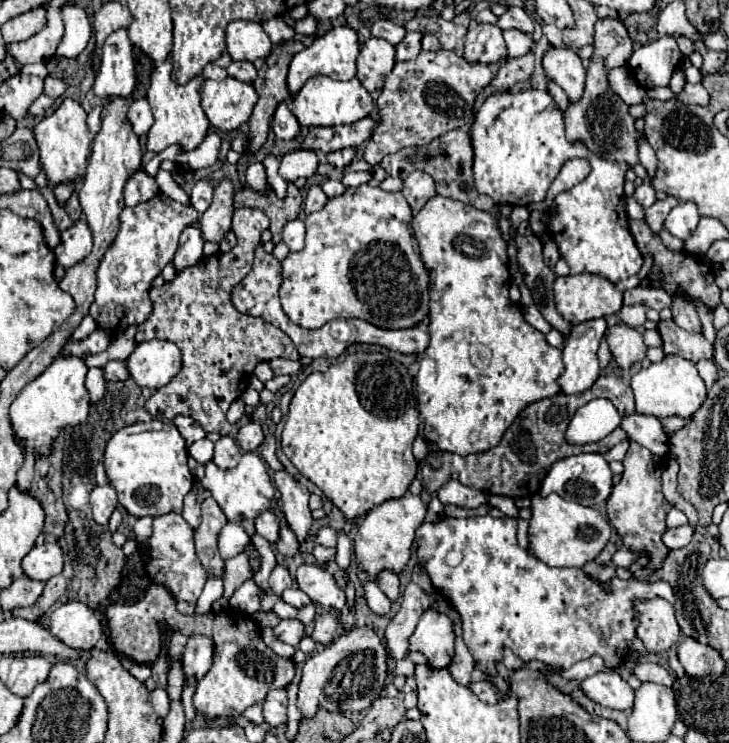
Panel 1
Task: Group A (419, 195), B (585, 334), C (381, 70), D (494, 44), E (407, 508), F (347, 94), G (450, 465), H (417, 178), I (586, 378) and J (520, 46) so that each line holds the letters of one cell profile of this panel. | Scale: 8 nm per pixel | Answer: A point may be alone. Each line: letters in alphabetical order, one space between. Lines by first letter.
A H
B I
C
D
E
F
G
J

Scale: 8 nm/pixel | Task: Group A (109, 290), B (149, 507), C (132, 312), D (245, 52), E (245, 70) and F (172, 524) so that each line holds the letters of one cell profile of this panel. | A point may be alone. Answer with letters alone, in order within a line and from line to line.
A C
B
D
E
F

